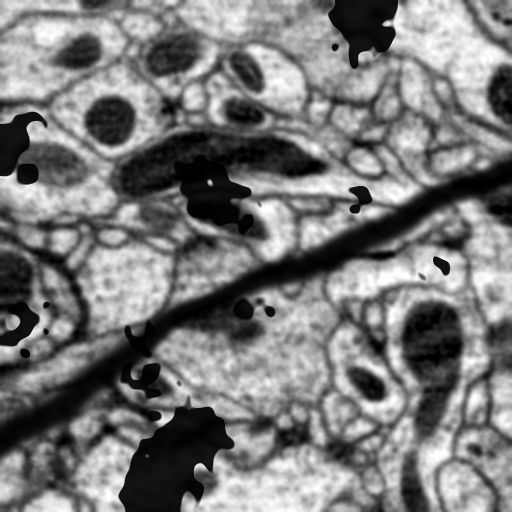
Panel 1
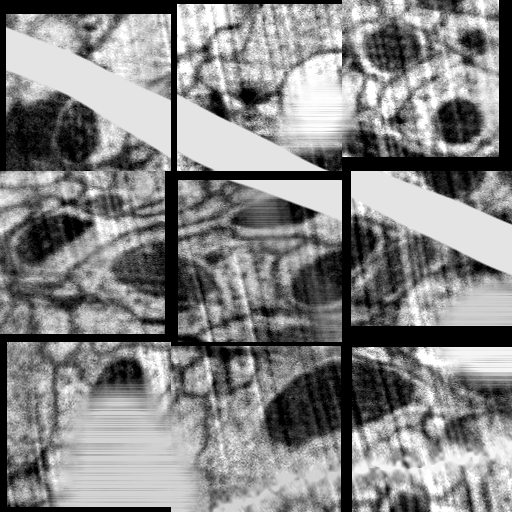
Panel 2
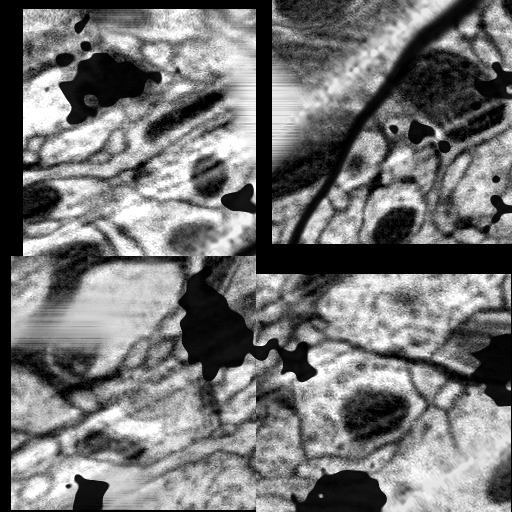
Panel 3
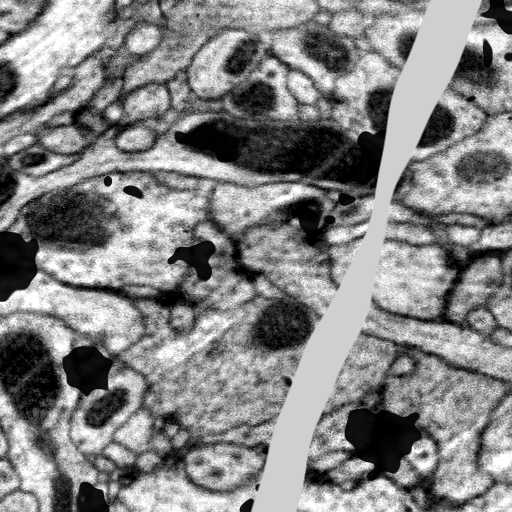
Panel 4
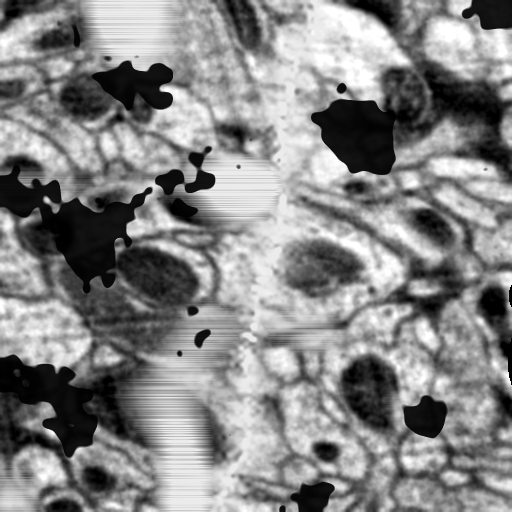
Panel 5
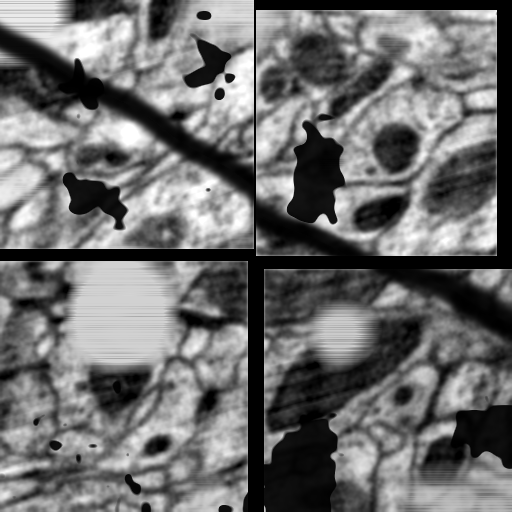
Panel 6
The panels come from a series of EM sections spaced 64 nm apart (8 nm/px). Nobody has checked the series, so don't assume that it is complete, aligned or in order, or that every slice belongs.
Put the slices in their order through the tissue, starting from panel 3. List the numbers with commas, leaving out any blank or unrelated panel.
3, 6, 5, 2, 1, 4

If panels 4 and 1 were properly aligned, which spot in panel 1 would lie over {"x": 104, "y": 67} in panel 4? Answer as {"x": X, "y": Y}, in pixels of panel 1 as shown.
{"x": 400, "y": 85}

